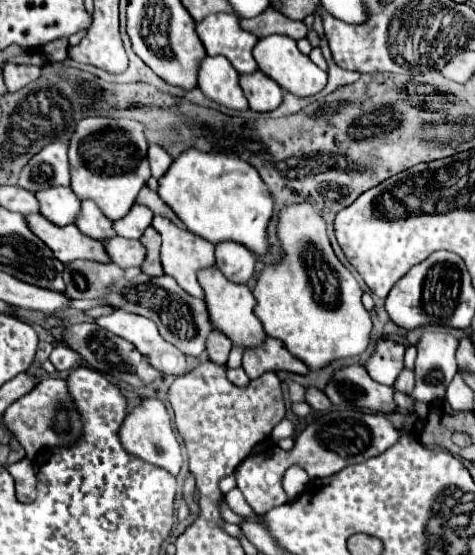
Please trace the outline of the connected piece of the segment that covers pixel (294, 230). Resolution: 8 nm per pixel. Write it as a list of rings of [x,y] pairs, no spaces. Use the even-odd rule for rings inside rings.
[[[294,204],[282,208],[278,222],[278,236],[282,242],[284,258],[276,266],[266,266],[254,288],[254,298],[256,298],[254,314],[260,318],[266,334],[282,340],[288,352],[300,358],[310,370],[322,370],[334,360],[354,358],[364,354],[366,348],[370,346],[370,334],[372,334],[370,312],[360,302],[362,290],[356,278],[336,258],[326,236],[326,224],[316,212],[316,208],[312,204]]]

